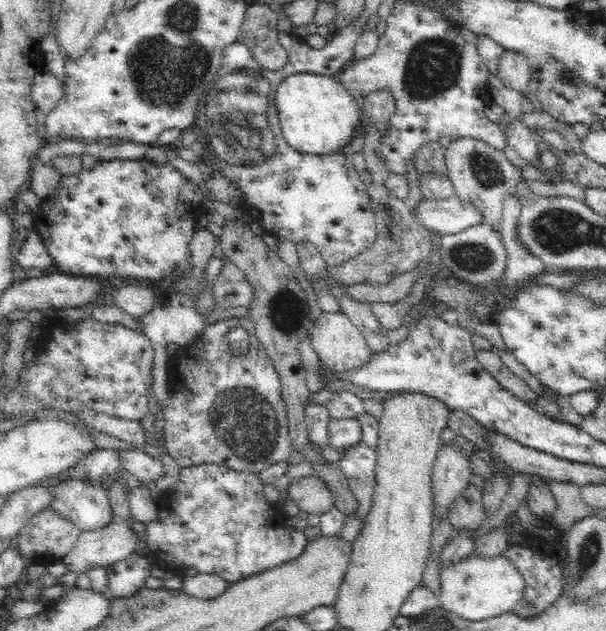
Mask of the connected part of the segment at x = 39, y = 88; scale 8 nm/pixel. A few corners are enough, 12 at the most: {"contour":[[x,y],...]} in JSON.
{"contour":[[44,70],[34,77],[32,102],[50,114],[63,96],[62,85]]}

